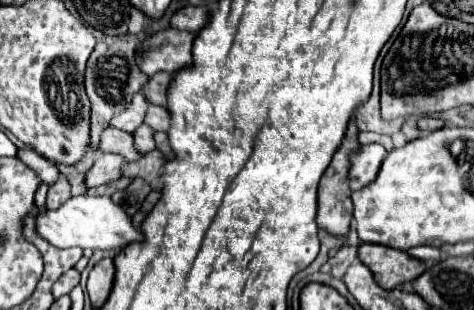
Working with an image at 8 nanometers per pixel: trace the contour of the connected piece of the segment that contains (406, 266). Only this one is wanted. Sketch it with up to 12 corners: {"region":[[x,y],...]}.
{"region":[[360,244],[358,258],[386,290],[426,270],[422,260],[382,244]]}

